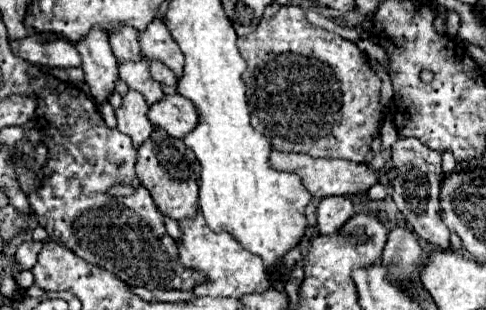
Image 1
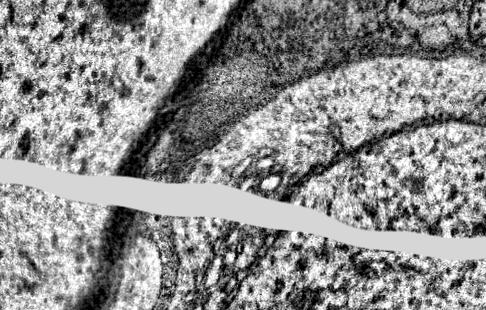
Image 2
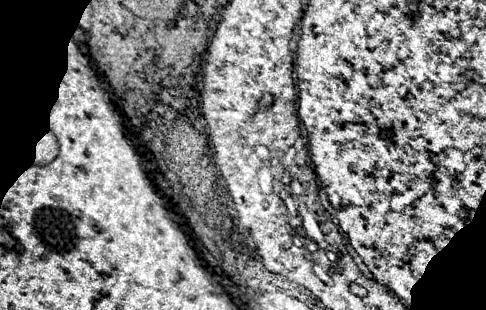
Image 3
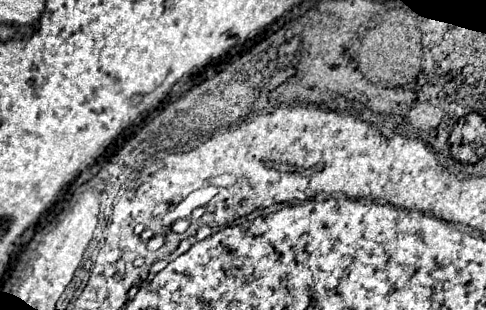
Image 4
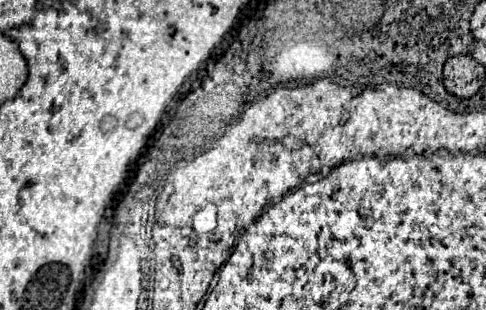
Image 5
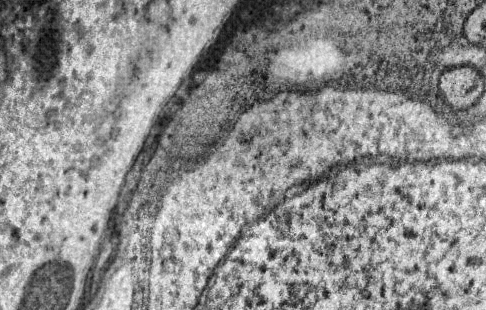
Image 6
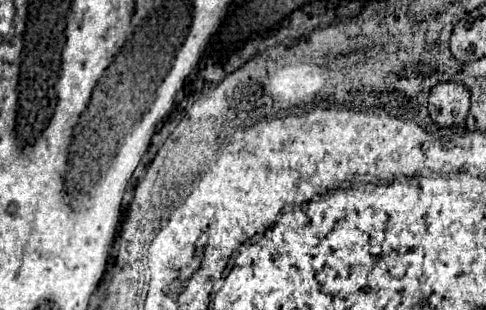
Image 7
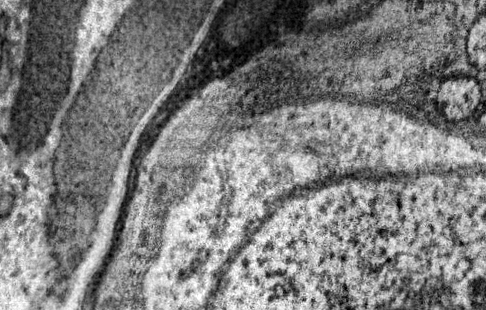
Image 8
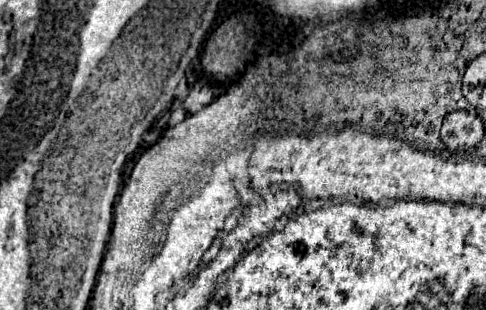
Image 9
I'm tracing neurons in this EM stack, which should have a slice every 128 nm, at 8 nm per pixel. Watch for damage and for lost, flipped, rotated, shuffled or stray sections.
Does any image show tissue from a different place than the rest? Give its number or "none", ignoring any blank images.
1

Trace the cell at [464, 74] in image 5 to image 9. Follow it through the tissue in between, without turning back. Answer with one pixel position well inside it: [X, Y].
[461, 129]

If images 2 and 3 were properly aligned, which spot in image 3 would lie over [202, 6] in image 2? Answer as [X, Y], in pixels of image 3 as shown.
[102, 153]

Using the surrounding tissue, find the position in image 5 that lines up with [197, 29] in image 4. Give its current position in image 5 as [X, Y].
[175, 42]

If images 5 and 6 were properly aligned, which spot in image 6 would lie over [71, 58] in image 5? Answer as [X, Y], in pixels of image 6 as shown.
[68, 57]

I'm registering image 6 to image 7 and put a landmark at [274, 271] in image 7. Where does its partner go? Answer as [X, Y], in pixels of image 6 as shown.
[277, 255]

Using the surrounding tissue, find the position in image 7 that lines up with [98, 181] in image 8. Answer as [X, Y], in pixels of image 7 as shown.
[90, 210]

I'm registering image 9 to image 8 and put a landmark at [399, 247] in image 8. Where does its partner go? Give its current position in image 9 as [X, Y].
[388, 264]

